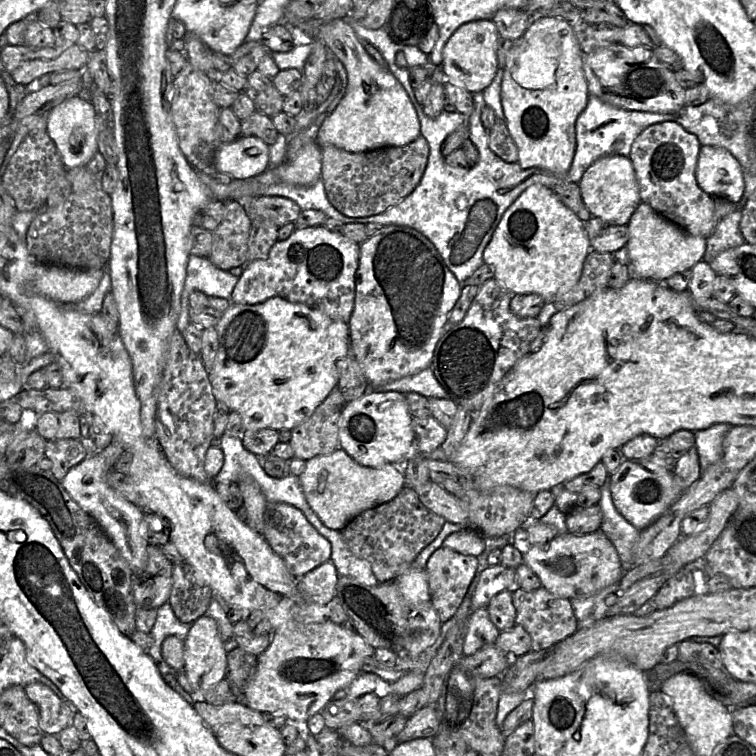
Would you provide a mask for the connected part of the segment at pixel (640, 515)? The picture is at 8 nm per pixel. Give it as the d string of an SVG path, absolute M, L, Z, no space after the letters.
M624 459L608 478L613 504L618 512L639 531L650 526L675 502L673 473L657 474L646 470L637 461Z

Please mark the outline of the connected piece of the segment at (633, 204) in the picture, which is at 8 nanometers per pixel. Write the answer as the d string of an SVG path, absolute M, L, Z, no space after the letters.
M604 156L596 160L578 182L582 200L591 215L611 225L627 225L642 202L635 171L629 157Z

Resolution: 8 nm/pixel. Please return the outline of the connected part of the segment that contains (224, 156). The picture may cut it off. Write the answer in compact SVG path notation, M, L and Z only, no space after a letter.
M240 136L231 142L221 143L218 146L213 164L216 171L226 173L233 179L253 178L269 168L269 147L258 137Z

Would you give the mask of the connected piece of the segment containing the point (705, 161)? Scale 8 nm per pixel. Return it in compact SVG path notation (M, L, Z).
M701 146L696 165L696 180L706 194L724 198L741 209L747 201L747 198L743 198L745 192L743 167L722 147Z

